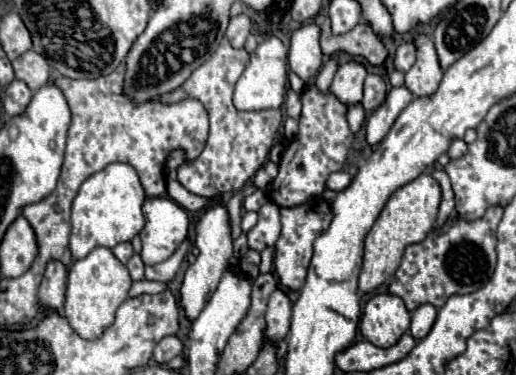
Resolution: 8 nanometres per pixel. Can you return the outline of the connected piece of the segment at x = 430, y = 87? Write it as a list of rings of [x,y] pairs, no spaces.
[[[420,35],[414,43],[418,47],[418,59],[406,73],[406,87],[414,97],[430,97],[436,93],[444,73],[438,63],[434,43],[424,35]]]

